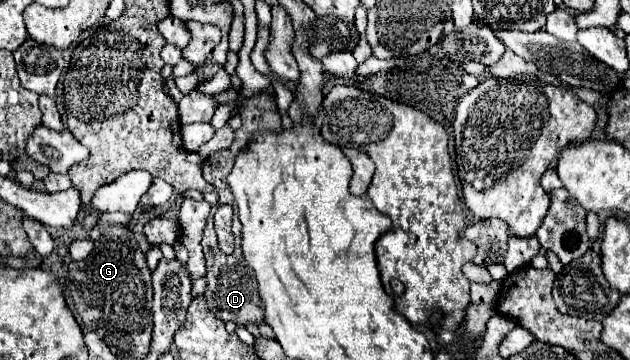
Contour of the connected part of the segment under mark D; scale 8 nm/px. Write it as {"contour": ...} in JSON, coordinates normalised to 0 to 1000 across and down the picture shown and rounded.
{"contour":[[[335,603],[329,606],[327,628],[322,639],[322,700],[325,700],[325,722],[329,722],[329,800],[325,800],[325,833],[335,856],[335,867],[341,867],[341,878],[354,894],[373,894],[376,906],[392,906],[392,900],[414,900],[417,894],[417,833],[411,822],[408,806],[408,778],[405,761],[398,756],[398,744],[383,744],[386,733],[386,706],[379,689],[379,650],[373,656],[376,667],[376,689],[367,711],[354,706],[344,683],[344,661],[341,661],[340,622],[335,622]]]}

